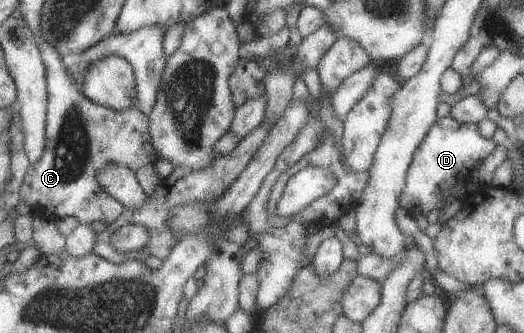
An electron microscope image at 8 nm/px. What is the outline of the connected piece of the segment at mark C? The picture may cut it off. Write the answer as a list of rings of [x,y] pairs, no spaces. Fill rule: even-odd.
[[[39,40],[37,47],[44,62],[45,87],[47,88],[44,146],[40,158],[35,163],[29,164],[23,174],[18,189],[19,202],[28,204],[31,213],[42,215],[46,220],[72,217],[80,224],[90,224],[94,221],[108,224],[120,216],[123,206],[101,189],[97,181],[97,173],[111,163],[129,168],[131,171],[147,164],[154,164],[158,156],[150,144],[147,116],[134,106],[126,110],[115,111],[88,100],[81,93],[78,84],[68,74],[67,62],[61,60],[49,44]]]

